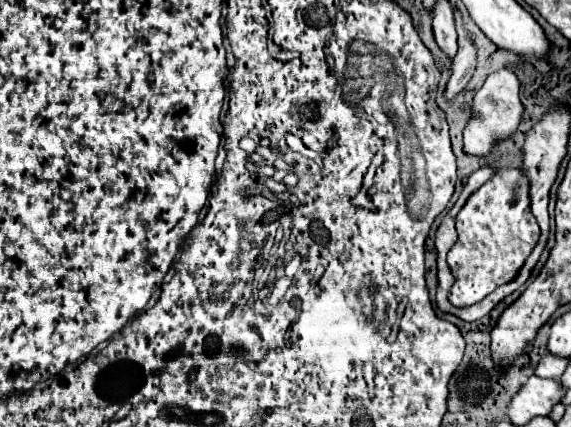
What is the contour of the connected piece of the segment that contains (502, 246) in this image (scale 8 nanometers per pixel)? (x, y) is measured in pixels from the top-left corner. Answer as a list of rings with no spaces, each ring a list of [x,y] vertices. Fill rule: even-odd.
[[[500,167],[494,179],[470,195],[456,217],[456,229],[458,243],[448,253],[448,265],[456,281],[448,299],[456,307],[468,307],[484,299],[498,285],[514,279],[518,267],[522,267],[538,241],[540,227],[528,207],[526,177],[516,167]]]

